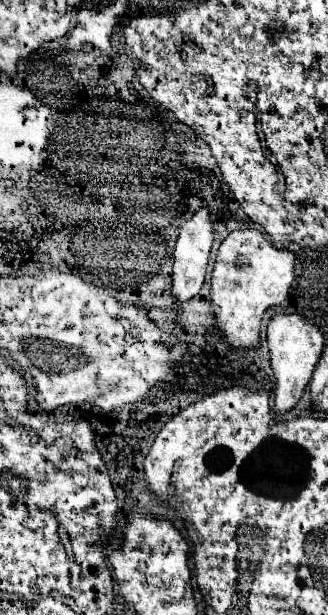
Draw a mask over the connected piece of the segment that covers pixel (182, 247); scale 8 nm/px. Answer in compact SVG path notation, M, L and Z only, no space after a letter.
M201 206L193 216L191 220L187 220L183 226L181 226L181 232L179 232L179 238L177 238L177 246L175 246L175 258L173 258L173 296L177 296L177 300L185 302L193 296L199 294L201 286L203 286L203 280L205 280L205 274L207 274L207 262L209 262L209 256L211 256L211 246L213 246L213 220L211 220L211 212L209 212L209 206Z

